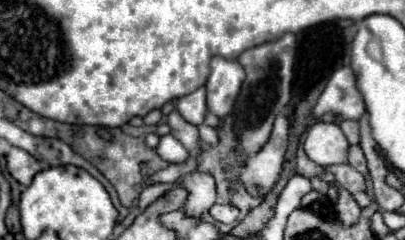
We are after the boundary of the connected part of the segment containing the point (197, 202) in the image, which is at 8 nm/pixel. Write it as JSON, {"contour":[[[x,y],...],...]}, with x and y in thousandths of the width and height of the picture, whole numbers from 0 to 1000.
{"contour":[[[477,717],[452,742],[447,767],[462,792],[457,875],[477,900],[496,900],[506,875],[516,875],[531,850],[536,800],[531,800],[531,742],[511,717]]]}

